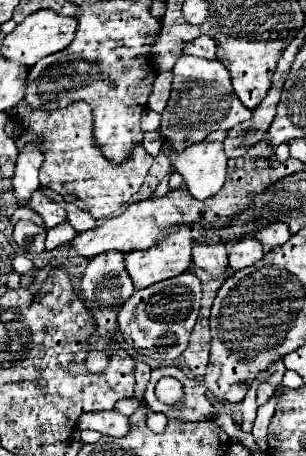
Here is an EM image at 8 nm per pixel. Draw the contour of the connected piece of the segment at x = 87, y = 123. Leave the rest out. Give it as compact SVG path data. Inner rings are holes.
M20 101L16 121L22 125L22 135L16 141L18 147L32 141L32 137L40 137L44 143L44 165L40 169L40 185L52 187L67 202L80 203L80 209L88 209L96 219L110 217L140 189L140 183L132 181L132 187L120 187L120 167L112 165L112 161L104 157L102 149L92 137L94 119L92 109L86 101L74 101L54 113L32 111L24 101Z

